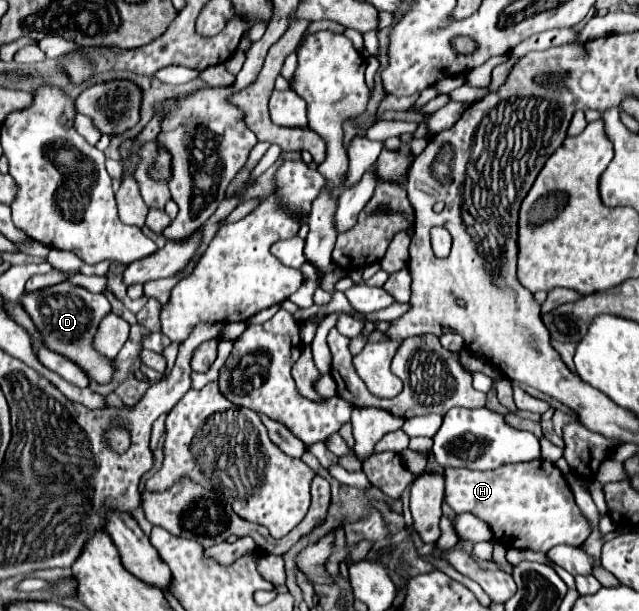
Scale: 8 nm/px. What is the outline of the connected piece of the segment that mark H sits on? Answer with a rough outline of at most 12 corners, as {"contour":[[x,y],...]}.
{"contour":[[543,459],[445,469],[445,501],[507,547],[579,547],[591,525]]}

